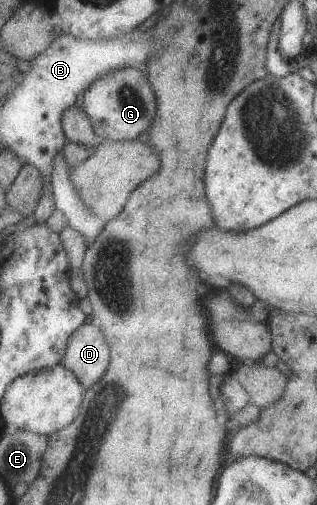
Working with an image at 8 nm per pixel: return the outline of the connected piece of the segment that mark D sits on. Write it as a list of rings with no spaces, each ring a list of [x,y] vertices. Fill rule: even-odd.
[[[91,318],[71,335],[62,363],[80,378],[87,390],[105,376],[111,361],[110,342]]]

